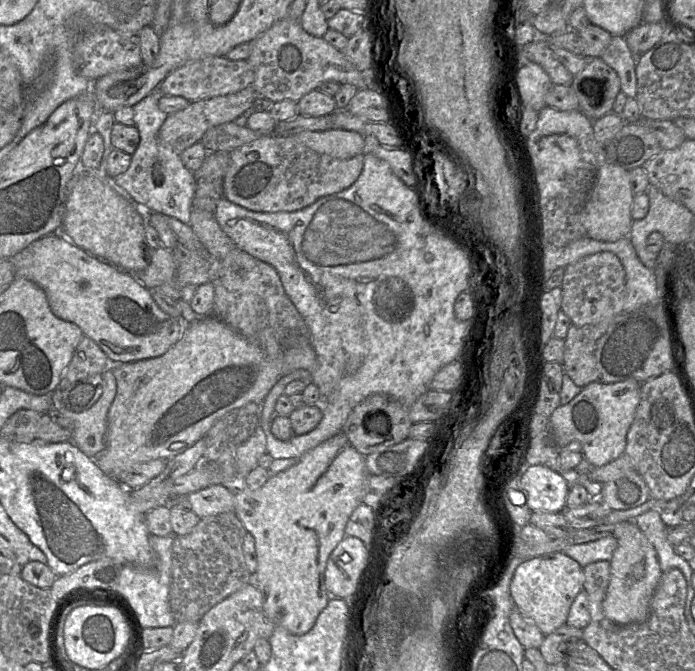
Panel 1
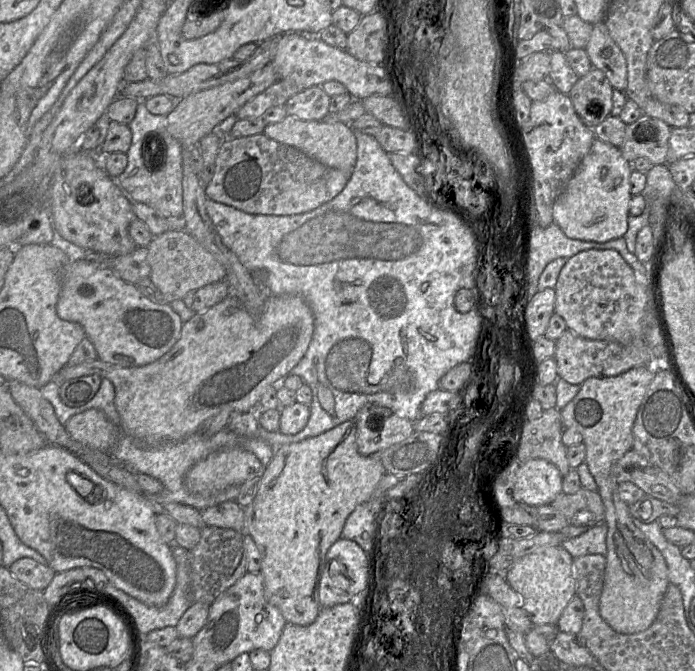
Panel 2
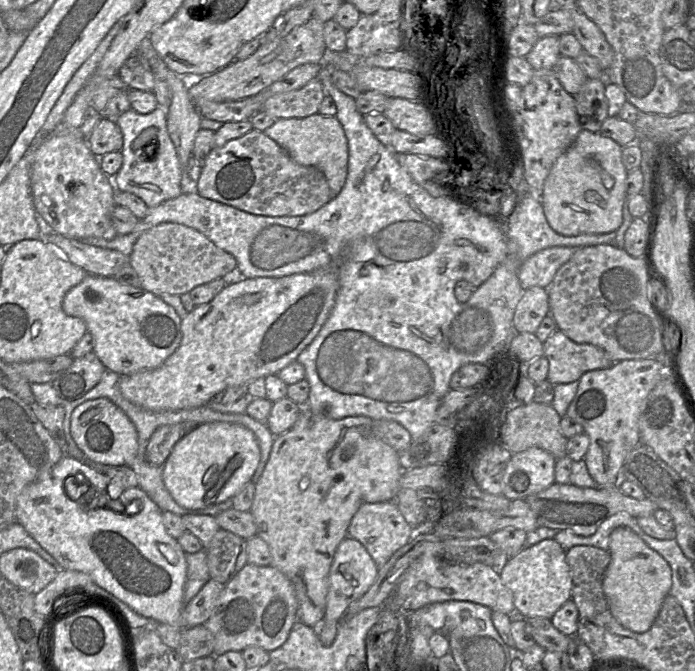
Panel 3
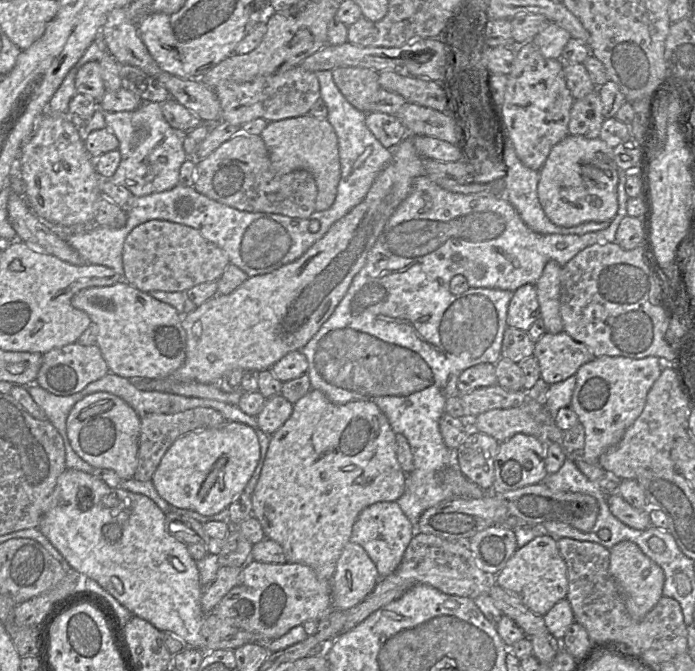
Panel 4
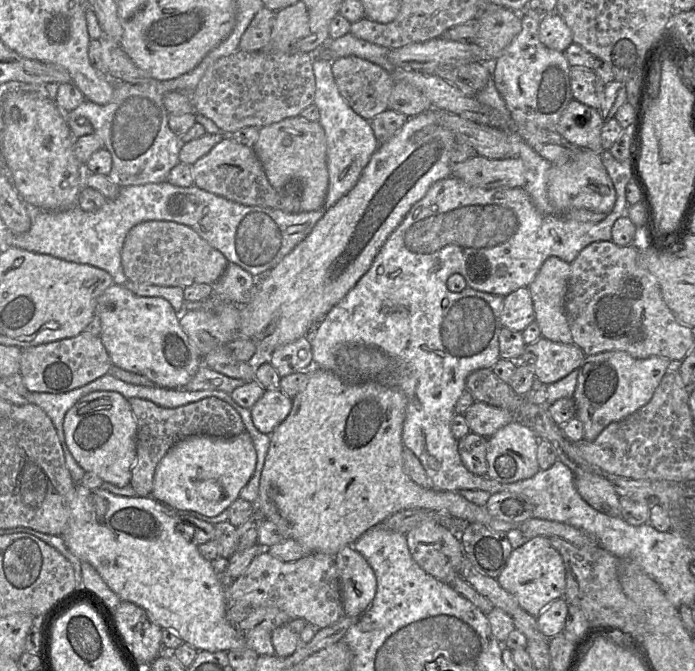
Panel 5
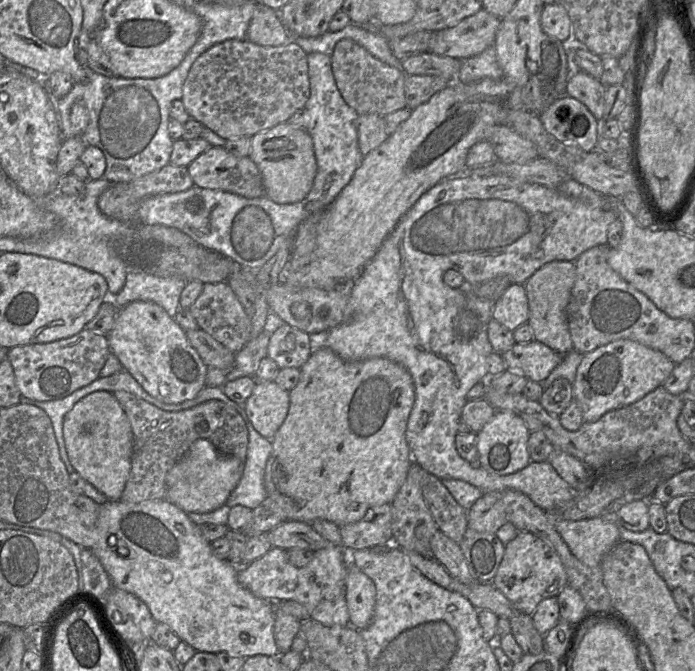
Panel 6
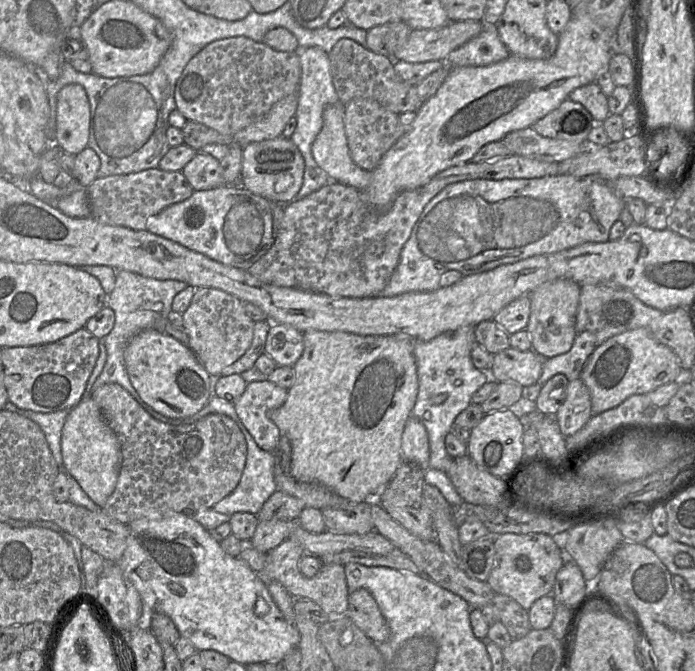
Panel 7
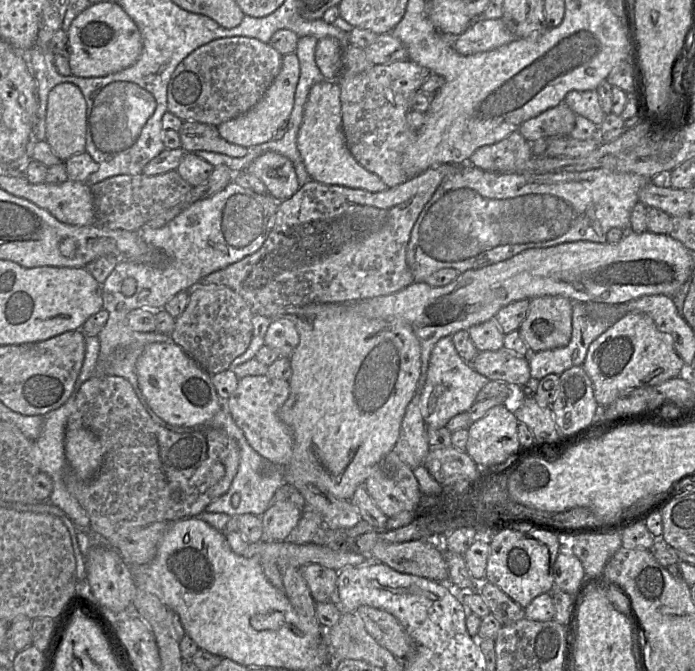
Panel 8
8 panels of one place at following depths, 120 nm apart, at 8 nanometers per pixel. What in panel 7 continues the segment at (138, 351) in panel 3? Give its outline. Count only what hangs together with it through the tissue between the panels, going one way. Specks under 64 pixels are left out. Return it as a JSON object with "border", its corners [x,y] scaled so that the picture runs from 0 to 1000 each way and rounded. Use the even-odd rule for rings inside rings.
{"border":[[[223,490],[197,496],[178,523],[186,565],[201,592],[224,614],[243,623],[282,617],[306,589],[306,562],[269,514]]]}

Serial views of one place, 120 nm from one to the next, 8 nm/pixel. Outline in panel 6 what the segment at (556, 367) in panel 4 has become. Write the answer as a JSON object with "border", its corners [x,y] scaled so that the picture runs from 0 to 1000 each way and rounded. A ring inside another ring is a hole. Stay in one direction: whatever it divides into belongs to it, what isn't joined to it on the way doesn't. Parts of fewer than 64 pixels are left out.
{"border":[[[765,507],[754,513],[741,511],[721,532],[728,551],[745,553],[760,566],[777,569],[809,538],[813,528]]]}

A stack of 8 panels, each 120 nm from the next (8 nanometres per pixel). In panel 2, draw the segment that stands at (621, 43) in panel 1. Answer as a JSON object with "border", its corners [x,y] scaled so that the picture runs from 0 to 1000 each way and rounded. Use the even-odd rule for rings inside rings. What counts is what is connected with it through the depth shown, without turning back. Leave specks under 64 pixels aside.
{"border":[[[869,31],[852,37],[850,54],[842,70],[852,98],[869,107],[883,133],[899,136],[902,130],[901,86],[878,54]]]}

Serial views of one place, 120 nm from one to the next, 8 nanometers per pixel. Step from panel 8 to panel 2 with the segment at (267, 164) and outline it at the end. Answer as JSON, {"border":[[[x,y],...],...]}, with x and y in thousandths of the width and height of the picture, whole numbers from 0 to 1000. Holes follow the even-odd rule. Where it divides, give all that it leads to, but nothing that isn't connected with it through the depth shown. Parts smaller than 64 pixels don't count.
{"border":[[[413,171],[407,179],[384,185],[378,198],[388,207],[420,218],[463,244],[488,253],[508,253],[514,238],[514,210],[504,186],[468,179],[440,180]]]}

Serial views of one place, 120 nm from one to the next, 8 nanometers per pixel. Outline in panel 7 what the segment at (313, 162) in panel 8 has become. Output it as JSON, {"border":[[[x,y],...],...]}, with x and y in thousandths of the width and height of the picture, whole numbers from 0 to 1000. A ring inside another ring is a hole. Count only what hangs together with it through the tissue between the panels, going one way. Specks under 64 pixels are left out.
{"border":[[[491,152],[469,158],[465,165],[463,191],[449,213],[449,231],[458,247],[472,259],[478,270],[498,274],[521,285],[531,277],[535,255],[518,250],[506,238],[496,195],[495,171],[495,155]]]}

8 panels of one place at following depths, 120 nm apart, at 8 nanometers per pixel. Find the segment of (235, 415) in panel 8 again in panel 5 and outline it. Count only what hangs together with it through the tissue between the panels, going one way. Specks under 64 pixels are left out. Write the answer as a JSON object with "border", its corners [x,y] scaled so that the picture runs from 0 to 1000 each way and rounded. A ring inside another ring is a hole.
{"border":[[[381,581],[361,607],[365,635],[380,647],[390,647],[414,620],[420,608],[420,593],[404,581]]]}

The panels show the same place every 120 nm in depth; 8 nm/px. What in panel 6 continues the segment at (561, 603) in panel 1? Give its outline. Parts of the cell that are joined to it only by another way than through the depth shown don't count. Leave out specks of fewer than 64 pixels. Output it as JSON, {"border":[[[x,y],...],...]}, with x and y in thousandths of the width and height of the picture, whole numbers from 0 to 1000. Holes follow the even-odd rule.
{"border":[[[747,793],[727,812],[724,833],[706,869],[747,912],[765,917],[780,894],[804,887],[817,872],[817,861],[804,827],[793,814],[767,794]]]}

